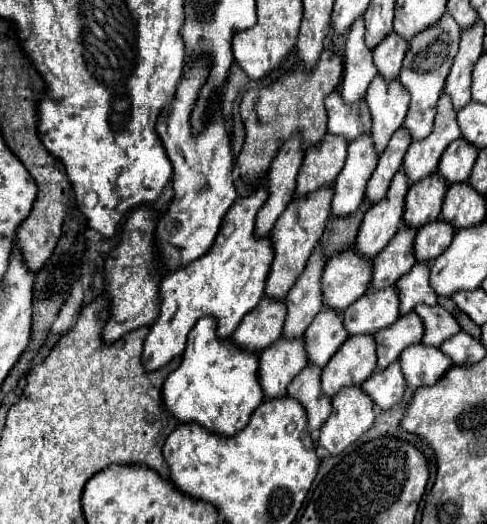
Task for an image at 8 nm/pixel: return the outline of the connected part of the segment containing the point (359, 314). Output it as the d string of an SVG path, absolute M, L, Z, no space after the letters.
M394 287L382 289L382 293L364 293L342 313L348 337L374 335L390 327L396 319L398 299L394 297Z

